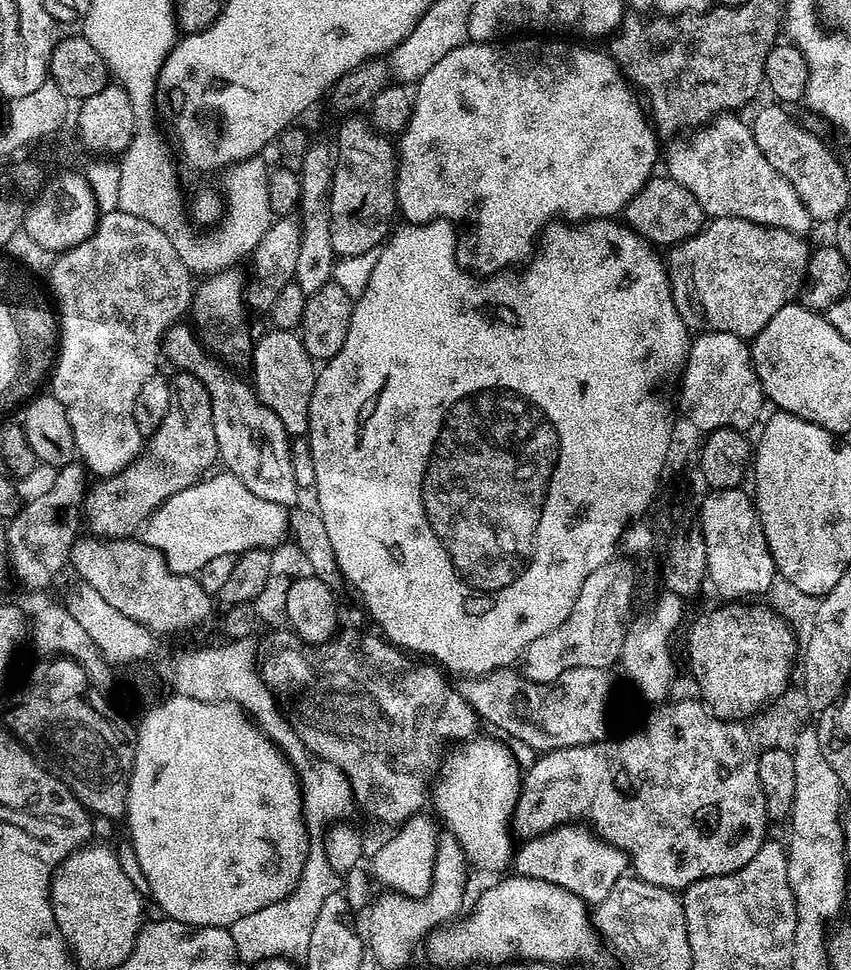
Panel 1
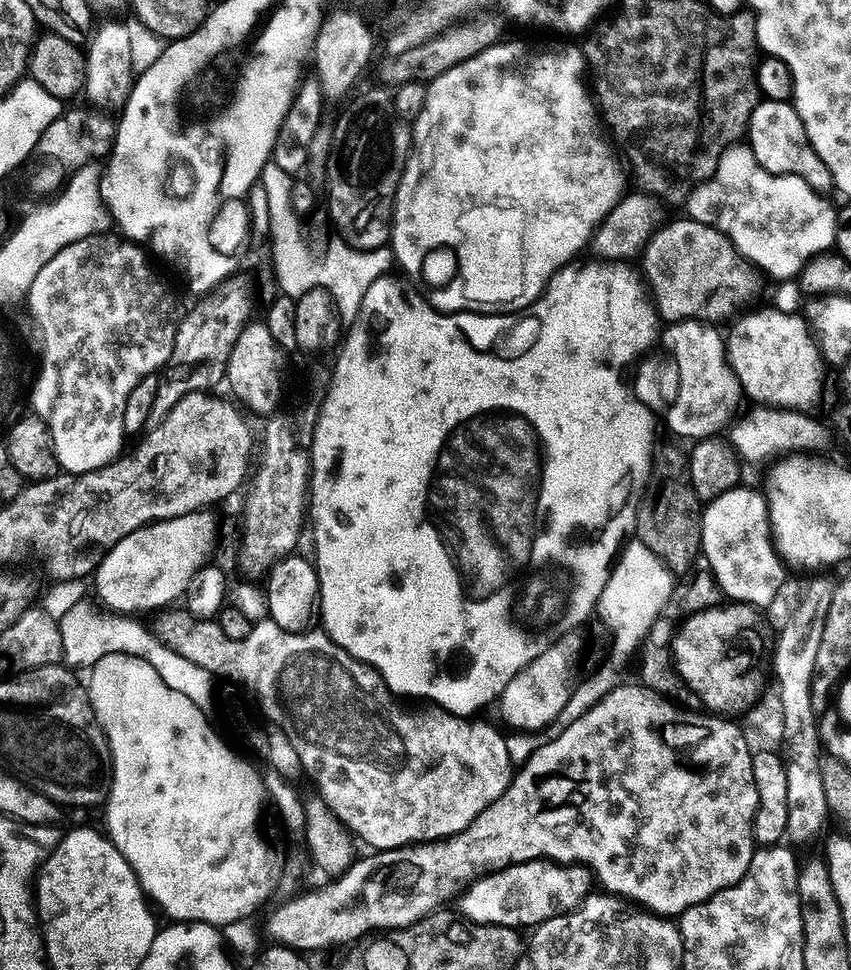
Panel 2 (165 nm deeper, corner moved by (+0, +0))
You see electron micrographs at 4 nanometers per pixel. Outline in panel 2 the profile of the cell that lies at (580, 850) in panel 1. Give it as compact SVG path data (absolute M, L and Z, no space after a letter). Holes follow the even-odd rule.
M528 860L524 864L512 864L501 872L492 872L489 876L482 876L473 880L459 897L459 915L473 924L501 924L507 928L517 930L527 929L529 926L540 924L552 916L560 916L580 904L589 896L594 888L594 877L589 869L578 864L558 864L555 860Z

